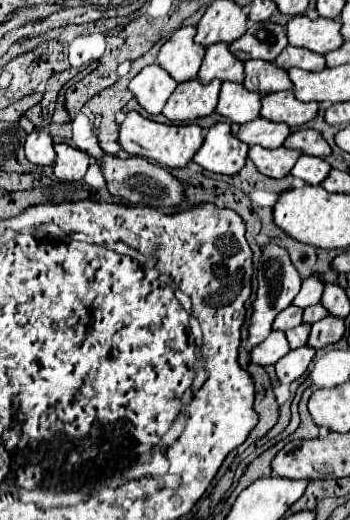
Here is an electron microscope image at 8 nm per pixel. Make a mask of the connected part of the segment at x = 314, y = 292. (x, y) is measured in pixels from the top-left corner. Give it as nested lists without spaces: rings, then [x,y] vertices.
[[[313,275],[313,277],[309,277],[309,279],[303,281],[301,291],[293,299],[293,305],[299,307],[299,309],[317,305],[321,301],[321,293],[323,293],[323,283],[317,279],[317,275]]]

